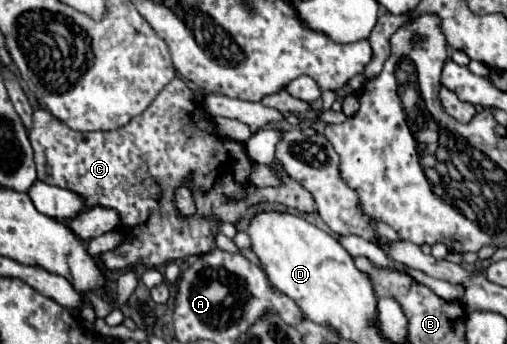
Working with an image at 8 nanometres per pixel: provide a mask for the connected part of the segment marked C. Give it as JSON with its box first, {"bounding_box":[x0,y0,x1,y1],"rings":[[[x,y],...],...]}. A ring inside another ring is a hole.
{"bounding_box":[29,78,315,272],"rings":[[[173,78],[143,114],[135,116],[127,126],[111,132],[77,132],[71,130],[65,122],[59,122],[59,118],[55,118],[47,108],[33,110],[29,140],[35,150],[37,180],[79,194],[85,200],[87,210],[103,206],[119,212],[123,228],[117,230],[125,238],[129,238],[129,242],[121,242],[111,252],[101,254],[101,262],[109,272],[125,272],[127,268],[133,270],[141,264],[145,268],[161,268],[173,260],[209,254],[211,250],[217,250],[215,234],[221,232],[219,222],[235,224],[255,204],[273,202],[283,204],[285,208],[295,208],[303,214],[315,212],[315,200],[311,198],[311,192],[303,190],[303,186],[299,186],[299,182],[295,182],[293,178],[287,178],[287,172],[279,164],[273,166],[273,172],[277,174],[277,178],[281,178],[281,186],[255,186],[249,180],[255,162],[249,160],[245,144],[221,136],[207,110],[203,106],[197,108],[195,102],[197,100],[193,90],[189,90],[181,78]],[[181,186],[187,186],[193,192],[195,212],[191,216],[179,214],[175,206],[175,192]]]}

